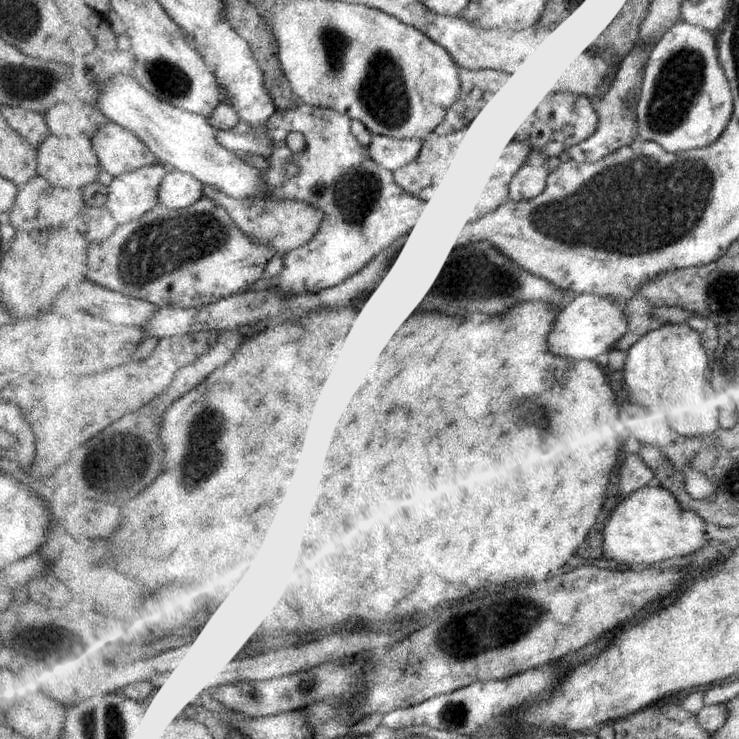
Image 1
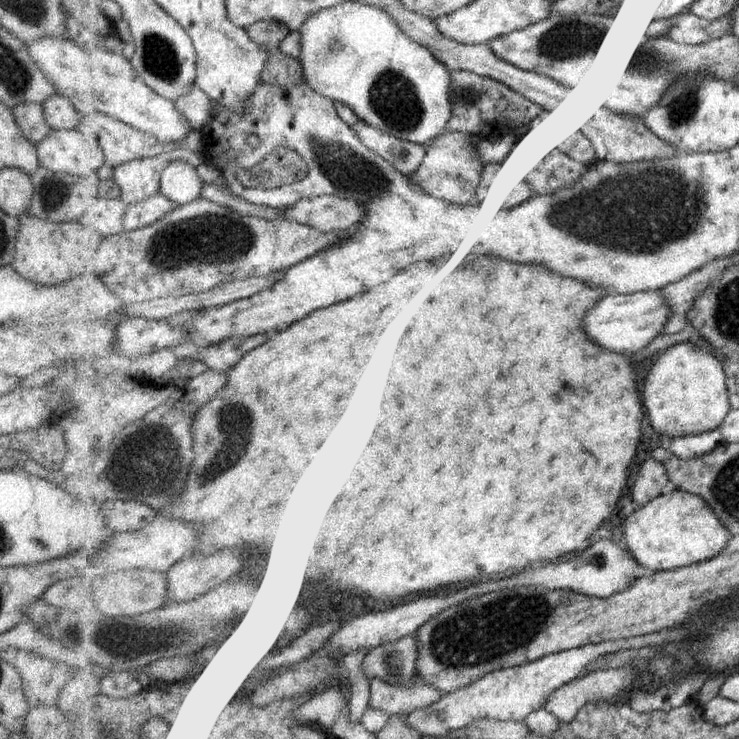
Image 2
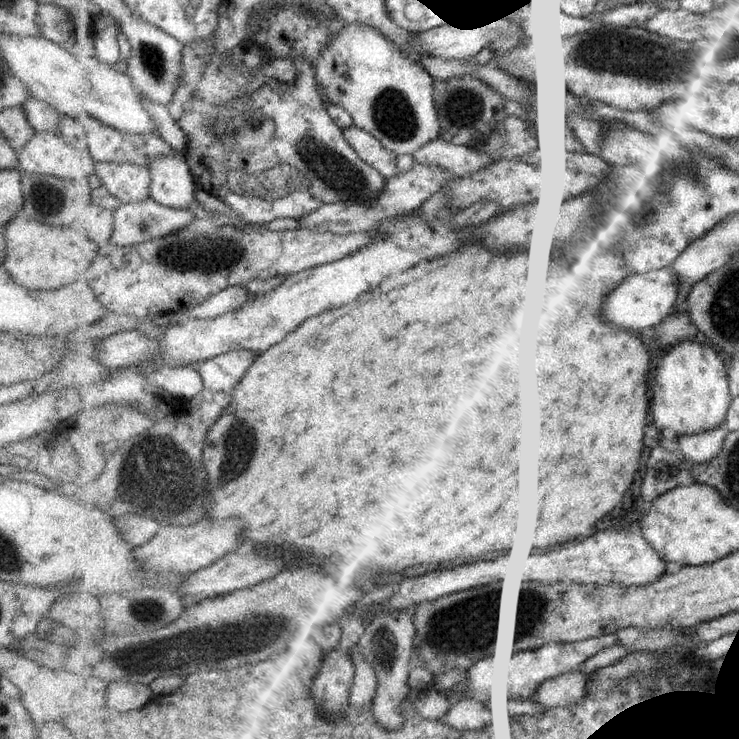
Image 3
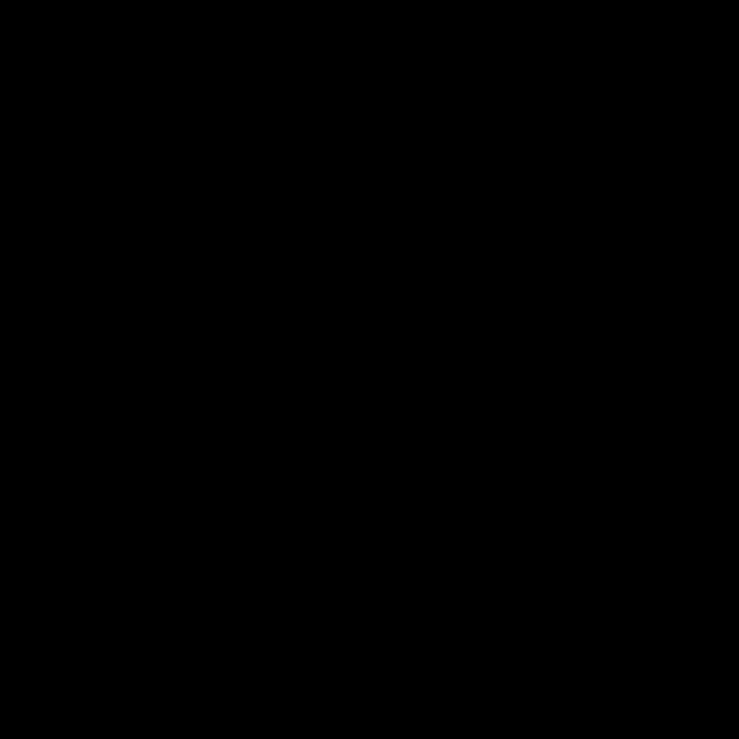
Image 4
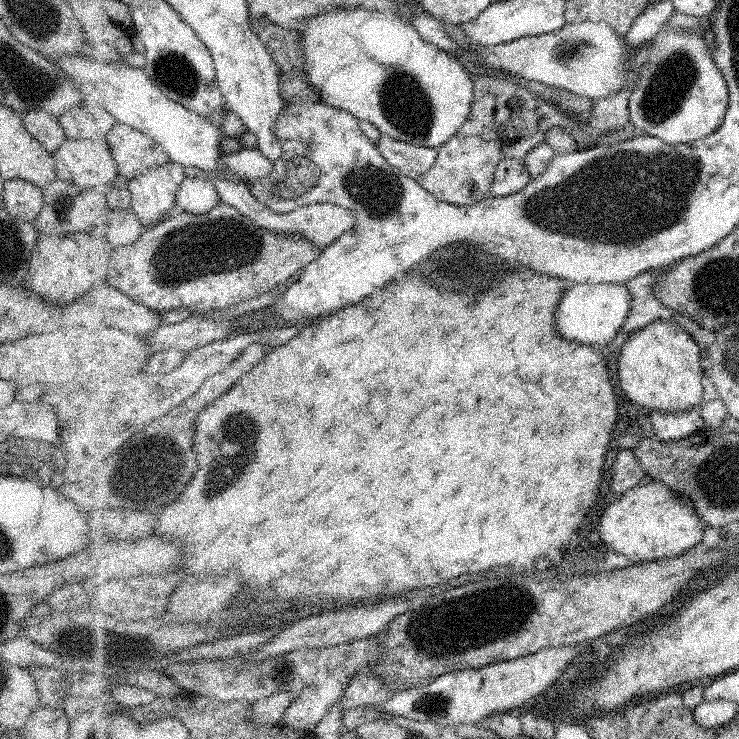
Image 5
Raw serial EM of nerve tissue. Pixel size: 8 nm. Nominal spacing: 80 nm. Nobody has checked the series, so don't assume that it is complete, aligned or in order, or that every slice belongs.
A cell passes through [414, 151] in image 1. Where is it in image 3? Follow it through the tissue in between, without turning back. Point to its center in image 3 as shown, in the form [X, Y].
[389, 164]

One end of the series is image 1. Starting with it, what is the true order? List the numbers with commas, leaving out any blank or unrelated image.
1, 5, 2, 3

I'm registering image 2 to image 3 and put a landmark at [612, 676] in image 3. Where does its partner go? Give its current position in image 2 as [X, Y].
[602, 683]

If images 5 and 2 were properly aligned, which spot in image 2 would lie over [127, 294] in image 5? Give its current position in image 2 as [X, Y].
[115, 287]

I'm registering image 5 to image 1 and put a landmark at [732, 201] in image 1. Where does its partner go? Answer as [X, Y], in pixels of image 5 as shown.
[723, 190]

